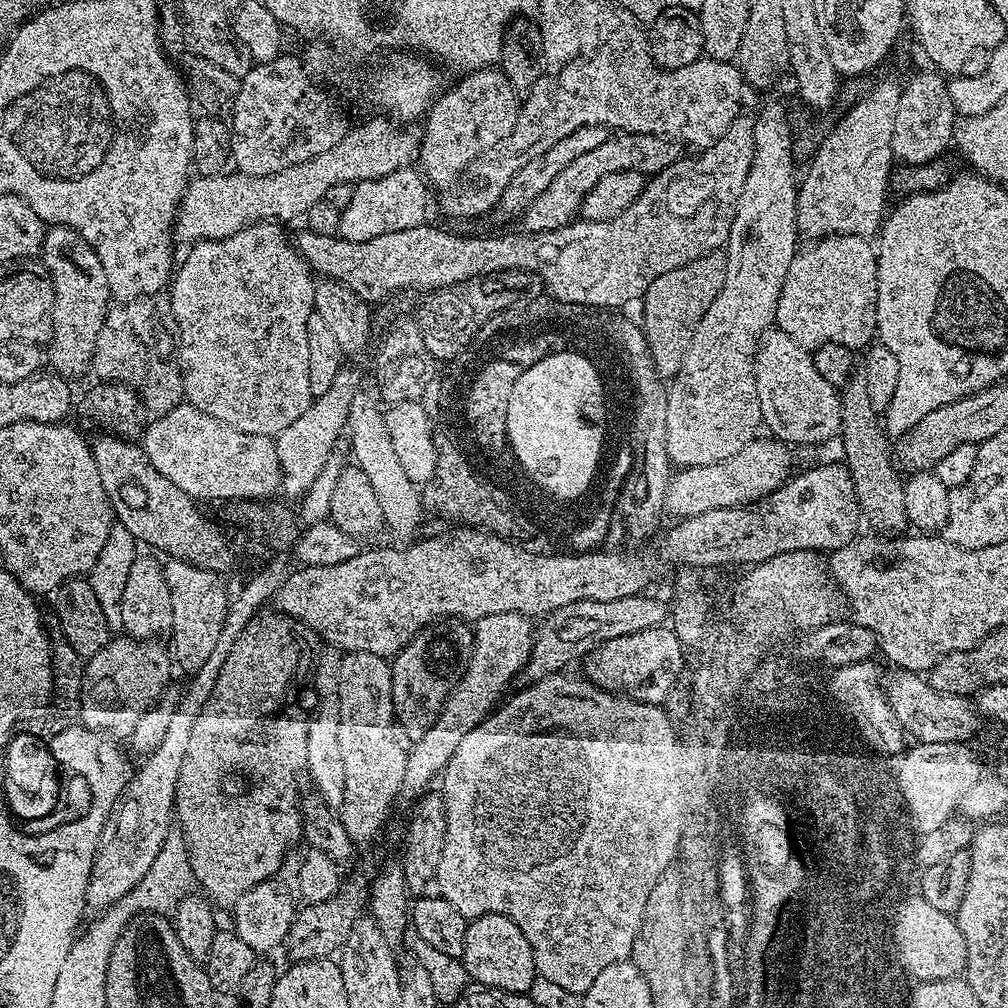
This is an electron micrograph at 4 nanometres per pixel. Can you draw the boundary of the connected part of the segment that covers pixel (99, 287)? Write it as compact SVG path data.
M52 226L44 233L42 262L48 267L54 286L54 310L52 311L52 334L46 344L46 360L59 375L65 378L80 376L92 367L94 346L98 342L98 334L102 330L102 322L110 307L110 293L106 270L102 270L102 262L98 262L98 254L72 228Z

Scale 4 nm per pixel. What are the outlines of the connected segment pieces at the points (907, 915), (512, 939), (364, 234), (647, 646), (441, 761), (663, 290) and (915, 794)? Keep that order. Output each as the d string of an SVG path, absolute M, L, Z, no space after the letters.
M919 894L912 895L910 902L900 908L896 923L891 925L890 936L892 936L892 948L896 951L897 961L895 960L895 963L897 965L900 963L913 976L913 981L925 984L942 978L954 978L960 976L964 971L966 966L966 938L962 938L962 930L956 925L955 915L930 906L930 902L926 902L923 896Z
M486 914L468 921L466 950L462 957L469 977L475 983L498 990L527 993L538 975L532 944L509 916Z
M415 167L394 170L382 178L359 181L354 187L350 206L340 209L341 240L366 242L366 238L378 238L378 234L394 234L398 230L410 230L425 223L428 212L429 185Z
M668 626L647 628L622 638L610 638L610 642L602 642L584 657L582 672L595 687L605 692L623 694L643 704L663 705L684 670L686 652L682 646L680 649L680 642L681 637Z
M520 612L486 614L486 618L475 621L474 650L466 674L457 679L456 687L449 694L446 706L434 726L430 726L430 730L426 730L426 734L422 734L422 738L407 749L406 774L402 774L399 794L401 801L415 801L425 791L423 788L435 778L436 772L437 776L443 773L450 758L454 758L458 742L462 742L462 738L466 738L474 726L496 711L512 679L523 673L532 653L533 639L533 621Z
M720 250L710 252L690 261L689 264L662 274L662 278L654 278L654 282L650 282L650 286L644 291L642 329L648 356L660 378L675 378L680 372L698 322L702 322L706 310L710 310L710 302L714 302L714 298L718 298L722 290L725 267L725 253Z
M934 742L911 745L911 749L896 764L896 790L908 810L910 822L917 835L932 832L942 826L957 811L965 793L982 776L979 762L967 743Z

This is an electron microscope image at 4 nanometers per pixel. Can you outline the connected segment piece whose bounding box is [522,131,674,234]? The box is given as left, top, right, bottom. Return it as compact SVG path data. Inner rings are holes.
M625 131L623 134L612 134L602 146L595 147L594 150L587 151L566 170L562 170L550 182L550 186L544 191L534 203L529 204L522 213L522 219L529 233L549 232L555 228L566 226L579 213L580 203L584 201L587 192L600 181L606 174L615 172L642 172L645 174L655 174L661 172L666 166L670 166L674 159L672 148L667 139L656 134L647 132Z

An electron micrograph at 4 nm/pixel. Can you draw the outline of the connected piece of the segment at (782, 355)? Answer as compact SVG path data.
M772 330L761 339L756 350L756 365L754 366L754 374L756 375L756 385L758 386L758 406L760 407L760 419L763 427L769 428L771 435L777 440L784 441L789 446L797 446L796 444L820 444L823 440L828 440L831 436L834 438L841 435L840 424L840 395L841 393L830 382L826 382L826 378L822 378L822 374L818 374L818 369L812 361L812 352L807 348L803 348L798 342L794 342L794 338L790 338L790 334L779 330Z

